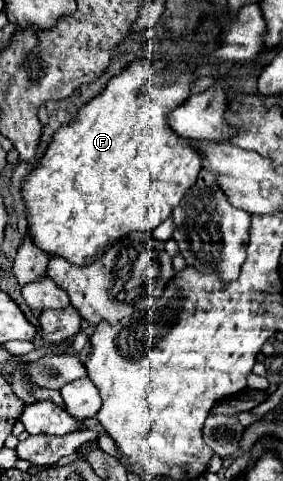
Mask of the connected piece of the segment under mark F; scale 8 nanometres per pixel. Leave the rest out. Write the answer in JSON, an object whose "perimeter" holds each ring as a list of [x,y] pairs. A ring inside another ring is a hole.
{"perimeter":[[[136,61],[136,63],[128,65],[120,75],[112,77],[110,83],[106,85],[106,89],[98,97],[88,101],[78,111],[74,123],[64,125],[56,131],[56,135],[54,135],[52,143],[48,145],[46,153],[40,157],[40,163],[26,175],[26,179],[22,183],[22,201],[24,201],[24,215],[26,215],[26,221],[28,221],[28,235],[30,235],[32,243],[38,249],[42,249],[44,253],[48,253],[52,257],[62,257],[62,259],[66,259],[68,263],[72,263],[76,267],[86,267],[94,259],[102,257],[104,251],[108,251],[124,235],[128,235],[132,231],[154,233],[156,227],[172,215],[172,209],[180,203],[180,199],[190,189],[190,185],[196,183],[196,177],[202,169],[202,155],[198,155],[198,151],[194,151],[194,147],[190,145],[188,139],[182,139],[182,137],[174,135],[174,131],[170,131],[170,127],[166,123],[166,115],[174,107],[178,107],[186,97],[190,97],[190,87],[192,87],[194,81],[196,81],[196,77],[192,75],[190,69],[184,69],[184,71],[178,71],[178,73],[168,73],[168,71],[164,71],[162,61],[158,61],[156,65],[152,65],[150,61]]]}

